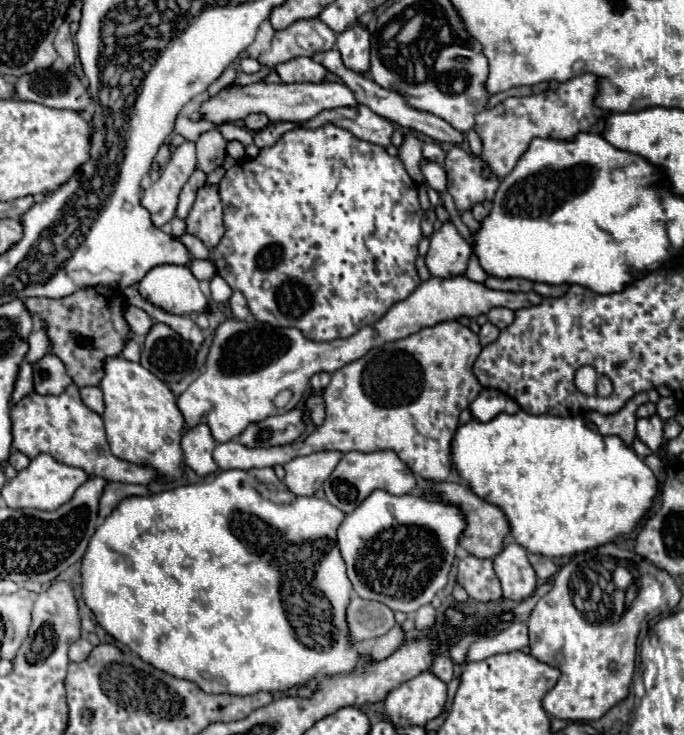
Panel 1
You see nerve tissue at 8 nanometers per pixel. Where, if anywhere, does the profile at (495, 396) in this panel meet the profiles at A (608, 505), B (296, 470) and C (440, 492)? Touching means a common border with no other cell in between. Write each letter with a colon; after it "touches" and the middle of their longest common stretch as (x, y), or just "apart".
A: touches (495, 415)
B: apart
C: apart

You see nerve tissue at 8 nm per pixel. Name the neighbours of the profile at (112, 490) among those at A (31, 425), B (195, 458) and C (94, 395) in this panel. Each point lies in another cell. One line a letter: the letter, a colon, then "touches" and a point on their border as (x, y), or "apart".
A: touches (128, 483)
B: apart
C: apart

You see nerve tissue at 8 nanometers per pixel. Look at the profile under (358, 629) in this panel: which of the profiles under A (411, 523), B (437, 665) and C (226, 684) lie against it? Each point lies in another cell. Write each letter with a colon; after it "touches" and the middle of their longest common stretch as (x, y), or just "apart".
A: touches (377, 601)
B: apart
C: touches (348, 624)

